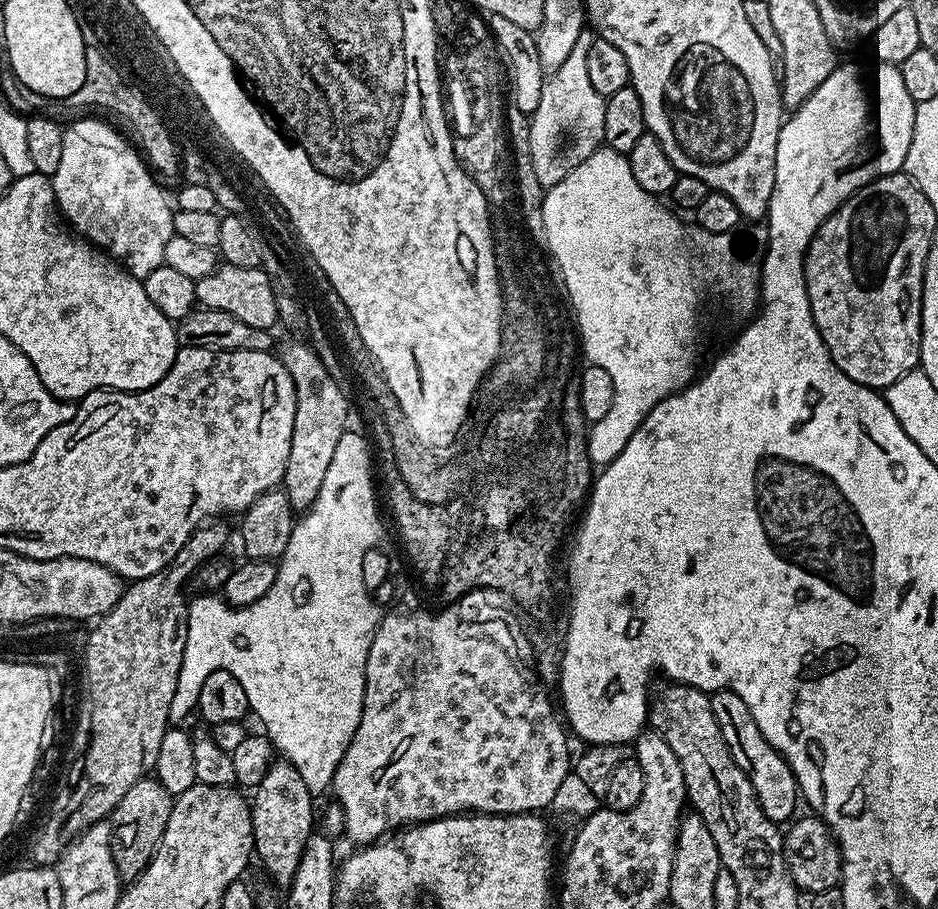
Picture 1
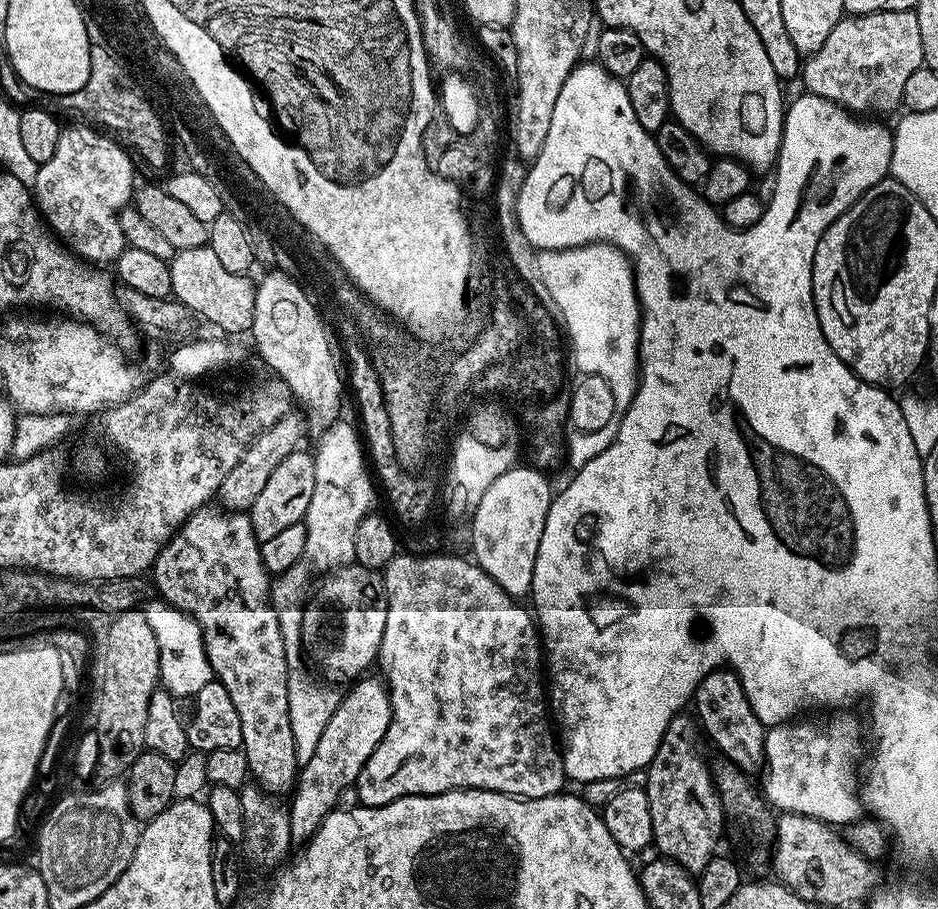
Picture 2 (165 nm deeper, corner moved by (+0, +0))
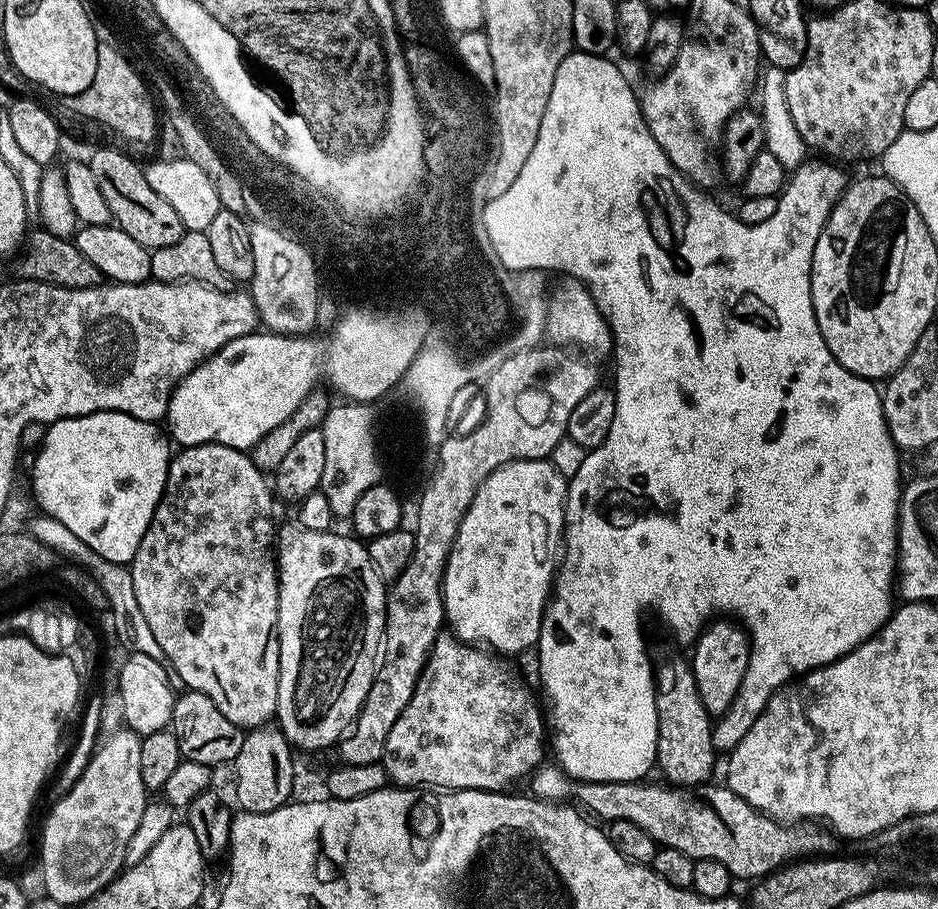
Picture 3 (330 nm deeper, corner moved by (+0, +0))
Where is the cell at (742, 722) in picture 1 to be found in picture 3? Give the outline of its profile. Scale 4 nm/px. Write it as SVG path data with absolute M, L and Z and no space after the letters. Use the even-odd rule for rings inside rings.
M728 618L713 619L696 637L690 663L694 670L694 682L698 682L698 694L702 694L702 706L706 706L709 716L723 716L734 698L739 696L740 687L746 678L751 649L748 633L739 623Z

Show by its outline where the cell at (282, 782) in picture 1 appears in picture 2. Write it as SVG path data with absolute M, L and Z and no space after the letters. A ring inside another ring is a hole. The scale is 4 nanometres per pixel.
M223 507L198 509L170 537L150 569L159 599L167 605L187 612L200 626L208 664L215 679L224 684L241 719L243 754L248 760L251 779L261 784L268 794L291 793L296 786L298 761L294 730L288 713L288 673L290 665L284 649L280 615L272 604L270 573L264 564L262 541L248 512L234 512Z

